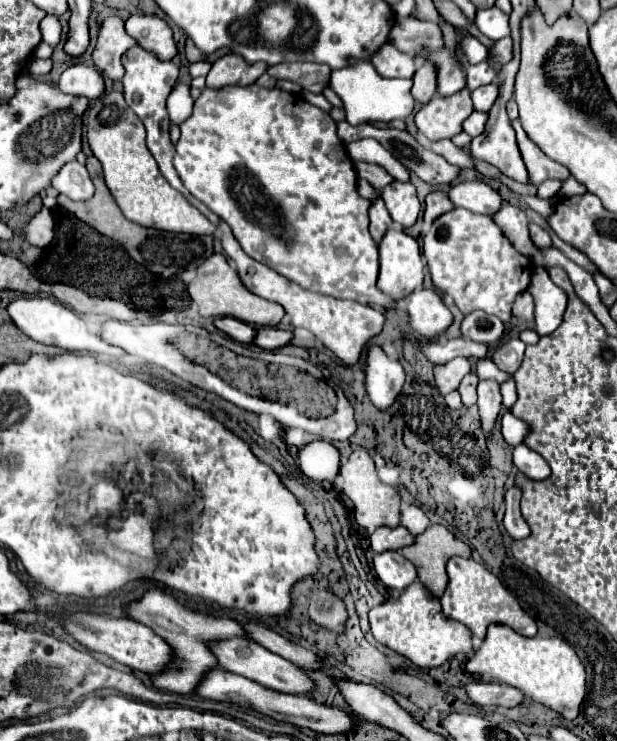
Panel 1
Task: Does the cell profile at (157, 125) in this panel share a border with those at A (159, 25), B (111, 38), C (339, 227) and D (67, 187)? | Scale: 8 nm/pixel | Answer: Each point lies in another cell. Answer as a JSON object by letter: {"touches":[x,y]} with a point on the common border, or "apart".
{"A":{"touches":[153,54]},"B":{"touches":[123,64]},"C":{"touches":[177,174]},"D":"apart"}

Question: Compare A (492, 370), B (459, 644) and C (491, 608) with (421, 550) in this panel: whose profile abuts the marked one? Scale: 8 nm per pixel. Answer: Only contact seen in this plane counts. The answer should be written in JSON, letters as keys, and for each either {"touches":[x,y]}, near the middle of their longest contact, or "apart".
{"A":"apart","B":{"touches":[430,591]},"C":{"touches":[446,570]}}

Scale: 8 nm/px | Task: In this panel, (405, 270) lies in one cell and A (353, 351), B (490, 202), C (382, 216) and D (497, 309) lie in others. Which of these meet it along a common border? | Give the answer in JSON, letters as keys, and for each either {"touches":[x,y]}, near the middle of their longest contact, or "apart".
{"A":"apart","B":"apart","C":{"touches":[385,234]},"D":{"touches":[423,257]}}

